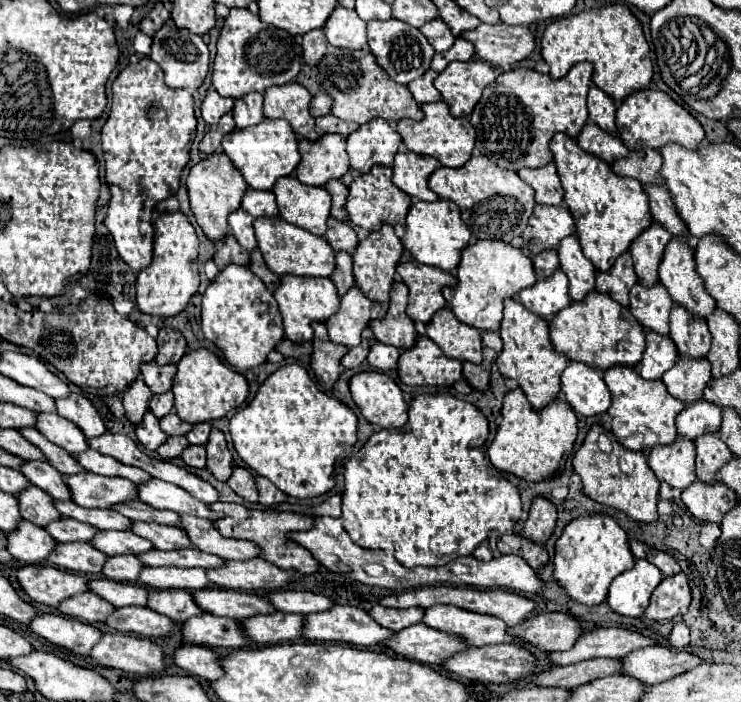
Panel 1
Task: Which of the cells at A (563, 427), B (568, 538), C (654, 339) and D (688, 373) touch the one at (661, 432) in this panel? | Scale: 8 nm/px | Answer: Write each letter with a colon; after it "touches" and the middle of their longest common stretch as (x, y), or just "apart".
A: apart
B: apart
C: touches (644, 377)
D: touches (671, 393)

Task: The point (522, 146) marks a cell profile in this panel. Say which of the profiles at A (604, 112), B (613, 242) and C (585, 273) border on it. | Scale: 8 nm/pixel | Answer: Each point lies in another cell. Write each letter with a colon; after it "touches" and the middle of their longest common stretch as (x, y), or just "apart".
A: touches (586, 102)
B: touches (552, 137)
C: apart

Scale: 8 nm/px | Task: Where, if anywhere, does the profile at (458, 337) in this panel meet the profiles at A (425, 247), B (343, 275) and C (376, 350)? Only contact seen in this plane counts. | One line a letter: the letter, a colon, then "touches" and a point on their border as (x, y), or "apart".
A: apart
B: apart
C: apart

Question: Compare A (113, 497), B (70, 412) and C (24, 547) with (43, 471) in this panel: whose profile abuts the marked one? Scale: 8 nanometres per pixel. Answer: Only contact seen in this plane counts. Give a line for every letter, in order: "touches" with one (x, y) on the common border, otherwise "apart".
A: touches (69, 487)
B: apart
C: apart

